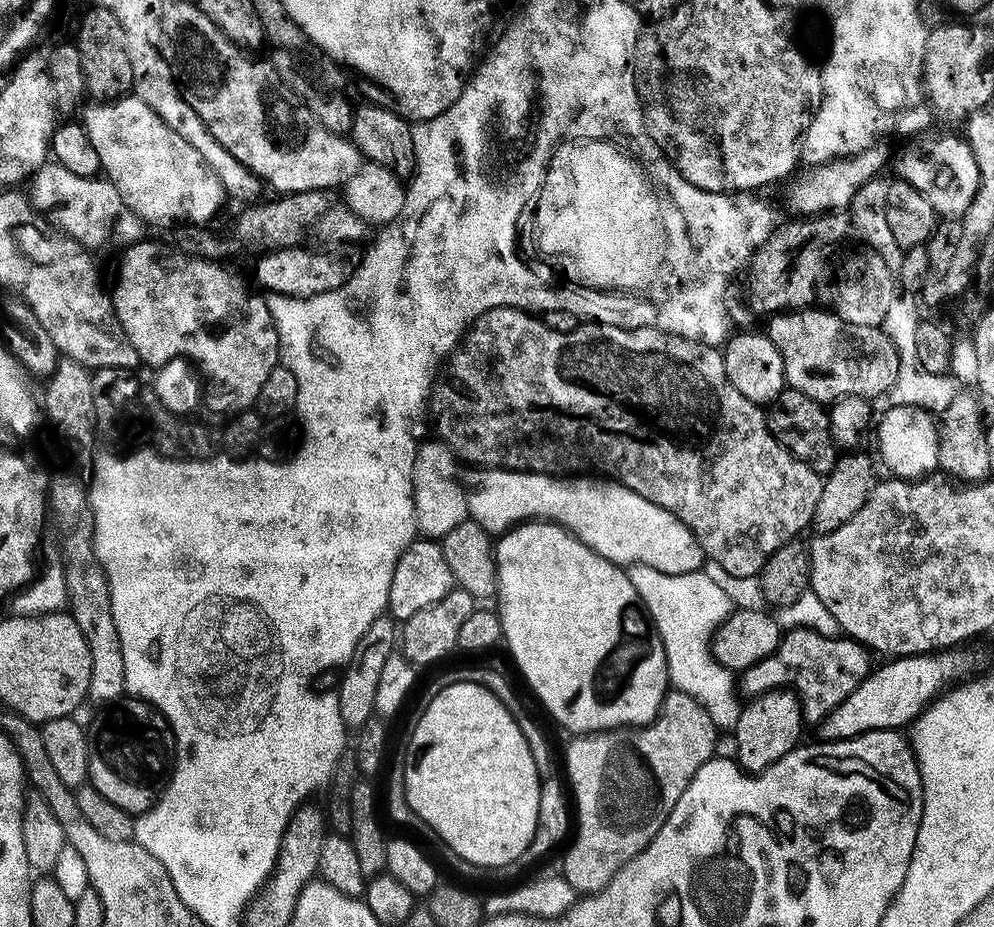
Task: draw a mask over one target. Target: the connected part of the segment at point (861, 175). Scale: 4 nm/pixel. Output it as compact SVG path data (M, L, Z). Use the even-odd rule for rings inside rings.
M878 142L864 152L844 156L840 160L829 160L827 164L815 165L808 170L805 176L797 175L791 181L793 184L788 194L788 208L792 214L800 218L811 218L847 209L859 188L884 172L882 170L887 160L888 152L883 148L883 143Z

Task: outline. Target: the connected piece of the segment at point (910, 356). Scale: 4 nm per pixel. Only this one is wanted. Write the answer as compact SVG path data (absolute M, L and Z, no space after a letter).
M899 291L896 298L890 303L890 308L881 324L881 328L893 342L899 354L898 372L888 398L895 406L914 406L940 416L957 396L960 385L952 376L953 373L947 372L942 375L927 373L922 369L918 356L914 354L915 331L922 319L918 306L920 307L920 302L915 293Z

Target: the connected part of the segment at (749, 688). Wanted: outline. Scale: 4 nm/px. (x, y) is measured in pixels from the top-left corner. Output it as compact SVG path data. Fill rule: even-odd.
M790 628L769 656L739 673L738 688L751 698L787 686L799 701L801 717L816 726L868 677L868 656L869 649L843 634L824 636L812 628Z

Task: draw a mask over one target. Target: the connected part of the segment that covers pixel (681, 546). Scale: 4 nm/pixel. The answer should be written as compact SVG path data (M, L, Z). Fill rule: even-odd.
M486 468L477 473L472 485L466 488L467 510L470 519L490 534L503 534L521 522L547 522L560 525L590 550L621 566L645 564L666 574L682 574L697 571L705 563L706 557L699 542L681 520L662 510L662 506L642 498L642 494L633 488L625 488L618 480L595 480L592 476L581 474L521 472L515 468Z

